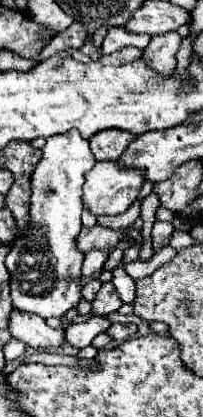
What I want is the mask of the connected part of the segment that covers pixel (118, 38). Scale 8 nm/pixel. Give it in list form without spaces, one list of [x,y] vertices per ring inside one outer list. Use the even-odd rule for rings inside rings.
[[[117,26],[117,28],[109,30],[109,36],[103,40],[101,52],[103,54],[111,54],[111,52],[123,48],[123,46],[137,46],[137,48],[143,50],[151,42],[151,38],[153,36],[147,36],[147,34],[131,34],[123,26]]]

